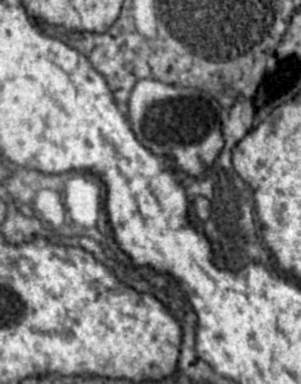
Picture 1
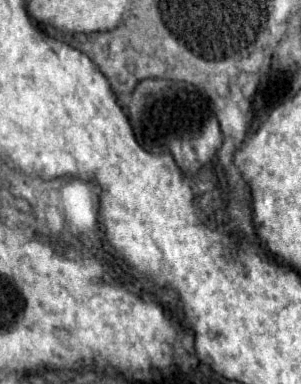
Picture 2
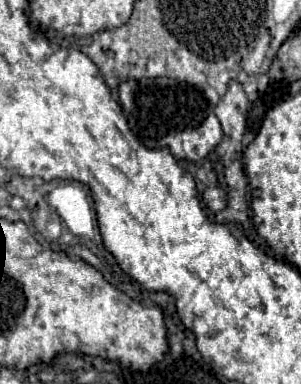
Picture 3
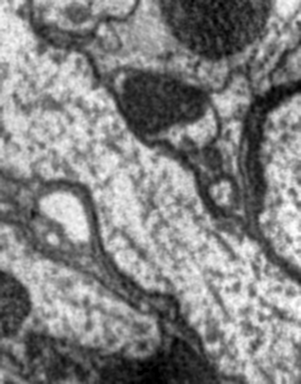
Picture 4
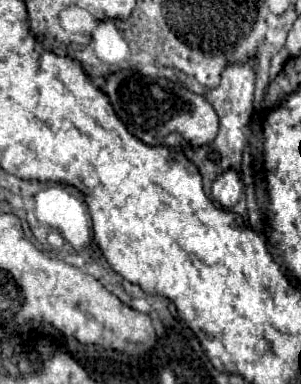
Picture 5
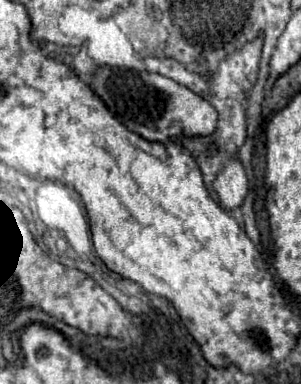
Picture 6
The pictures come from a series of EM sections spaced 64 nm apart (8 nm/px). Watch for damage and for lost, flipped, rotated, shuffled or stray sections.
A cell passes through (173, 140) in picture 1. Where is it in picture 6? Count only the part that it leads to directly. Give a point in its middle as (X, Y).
(157, 109)

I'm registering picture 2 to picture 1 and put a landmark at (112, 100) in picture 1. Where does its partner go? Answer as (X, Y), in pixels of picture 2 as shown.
(116, 104)

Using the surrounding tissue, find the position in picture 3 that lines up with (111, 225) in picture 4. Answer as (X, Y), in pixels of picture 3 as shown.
(110, 224)

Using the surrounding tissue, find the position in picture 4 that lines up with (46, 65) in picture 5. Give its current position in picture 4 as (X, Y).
(47, 62)

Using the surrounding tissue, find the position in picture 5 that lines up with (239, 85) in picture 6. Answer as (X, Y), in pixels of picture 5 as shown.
(237, 86)

